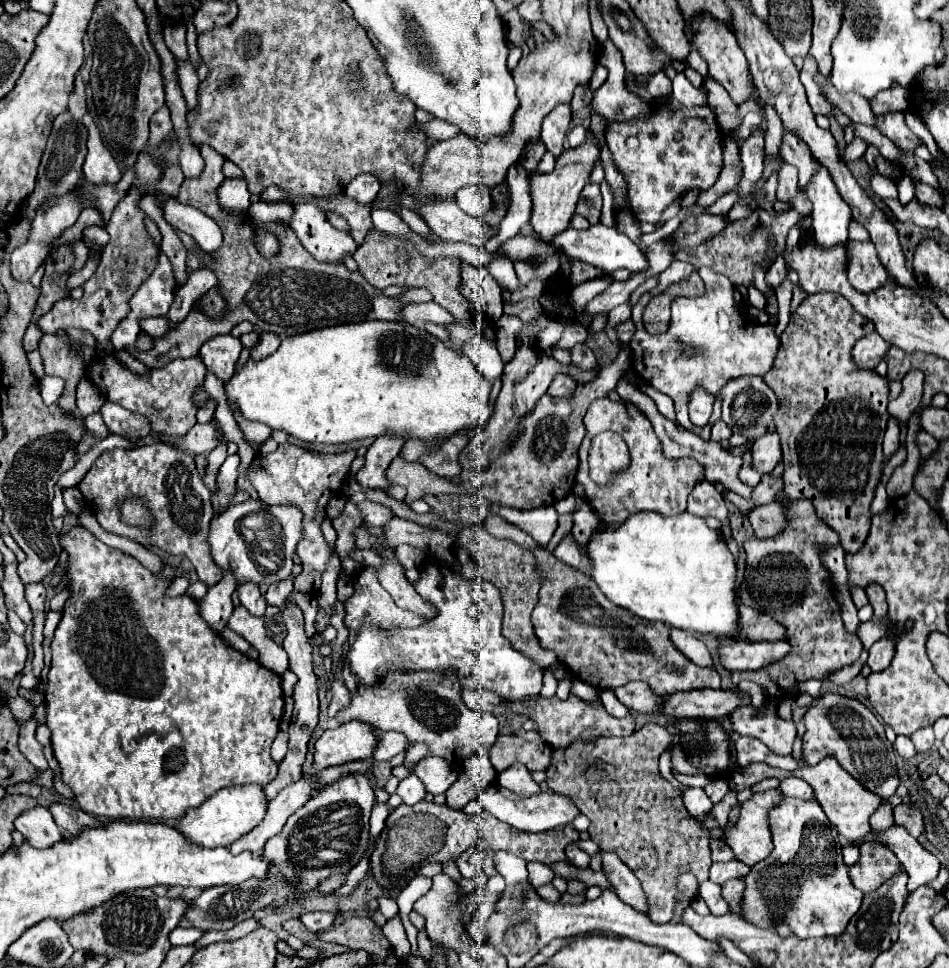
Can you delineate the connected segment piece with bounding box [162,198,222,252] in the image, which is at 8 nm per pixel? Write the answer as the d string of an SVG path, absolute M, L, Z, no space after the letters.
M168 198L162 204L162 212L164 220L172 228L190 234L204 252L214 252L222 244L222 232L218 224L212 222L212 218L204 216L200 210L180 204L176 198Z

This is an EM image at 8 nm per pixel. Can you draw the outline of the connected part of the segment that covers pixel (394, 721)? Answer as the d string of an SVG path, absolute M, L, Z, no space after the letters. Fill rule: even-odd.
M390 672L378 688L358 686L356 694L346 708L336 712L336 722L344 724L348 720L368 720L372 726L380 730L394 730L406 736L406 744L424 742L428 746L428 756L440 756L446 762L460 762L474 756L478 750L488 750L498 738L498 720L492 714L478 714L464 708L460 700L460 688L456 688L456 676L450 672L444 676L436 676L436 672Z

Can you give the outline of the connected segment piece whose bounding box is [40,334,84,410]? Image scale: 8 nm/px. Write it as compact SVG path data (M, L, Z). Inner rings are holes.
M44 334L40 340L40 354L46 366L46 374L66 380L66 394L58 400L58 406L76 410L76 386L84 376L80 352L72 344L60 342L56 334Z

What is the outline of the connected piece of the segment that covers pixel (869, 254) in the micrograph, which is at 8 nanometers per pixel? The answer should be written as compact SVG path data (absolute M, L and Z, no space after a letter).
M872 240L850 242L848 258L848 280L860 292L874 292L880 286L894 282L886 268L882 266Z

